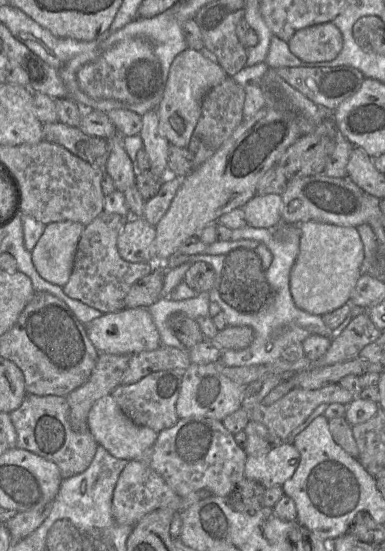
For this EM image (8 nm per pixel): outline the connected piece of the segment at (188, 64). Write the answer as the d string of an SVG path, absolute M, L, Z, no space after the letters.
M187 48L173 60L161 102L157 107L159 131L170 145L187 148L202 112L202 100L206 93L227 78L218 64L205 58L200 51Z

